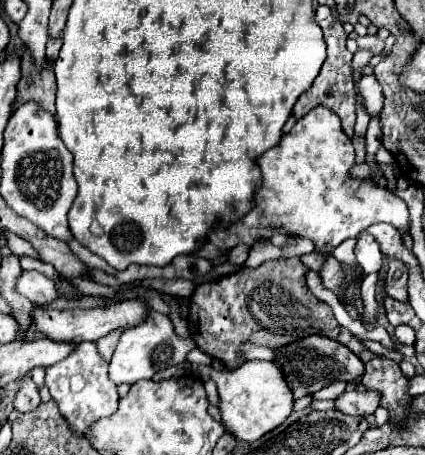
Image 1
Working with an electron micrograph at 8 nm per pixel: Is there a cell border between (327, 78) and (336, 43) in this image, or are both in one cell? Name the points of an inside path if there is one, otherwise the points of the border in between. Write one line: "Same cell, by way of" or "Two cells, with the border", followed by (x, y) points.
Same cell, by way of (332, 61)

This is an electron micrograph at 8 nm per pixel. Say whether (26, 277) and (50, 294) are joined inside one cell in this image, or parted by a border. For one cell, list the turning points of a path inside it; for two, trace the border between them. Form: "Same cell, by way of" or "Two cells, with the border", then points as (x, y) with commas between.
Same cell, by way of (37, 285)

